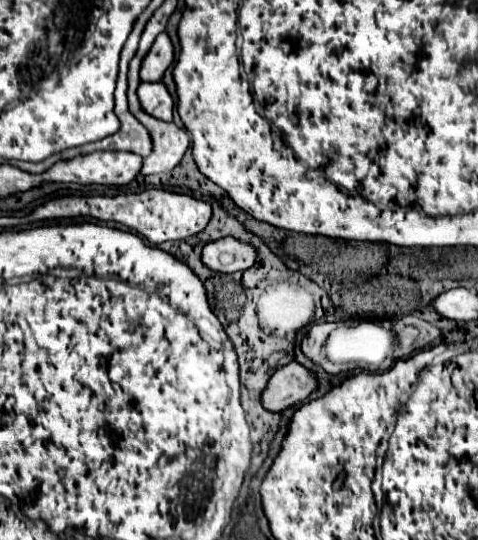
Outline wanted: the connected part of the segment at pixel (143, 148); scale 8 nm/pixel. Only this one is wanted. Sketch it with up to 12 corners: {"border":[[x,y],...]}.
{"border":[[128,66],[116,82],[120,130],[92,150],[152,154],[152,136],[128,110]]}

